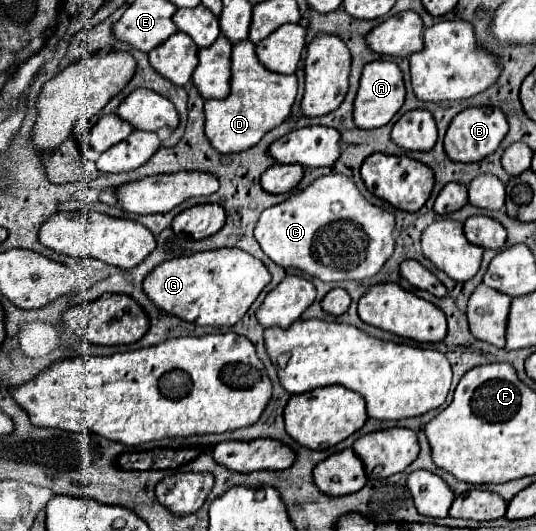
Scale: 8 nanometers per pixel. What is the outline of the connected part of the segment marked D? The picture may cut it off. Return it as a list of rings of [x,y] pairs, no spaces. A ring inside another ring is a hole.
[[[249,39],[233,47],[231,69],[229,97],[205,101],[205,135],[219,153],[239,153],[257,145],[267,131],[279,127],[291,115],[297,97],[297,75],[281,75],[265,69]]]

